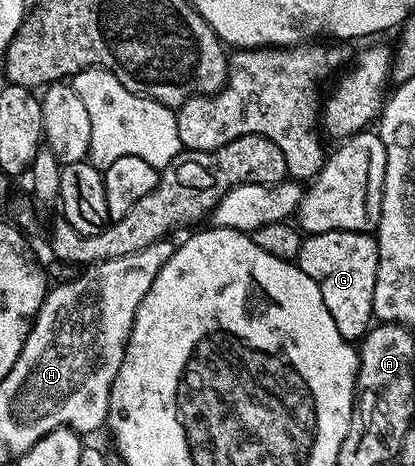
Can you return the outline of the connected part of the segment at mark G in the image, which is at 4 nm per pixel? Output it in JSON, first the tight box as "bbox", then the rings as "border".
{"bbox":[296,231,378,340],"border":[[[329,231],[319,235],[306,235],[296,260],[296,266],[320,289],[336,329],[345,339],[361,340],[370,330],[374,319],[374,290],[378,268],[378,240],[364,231]]]}

